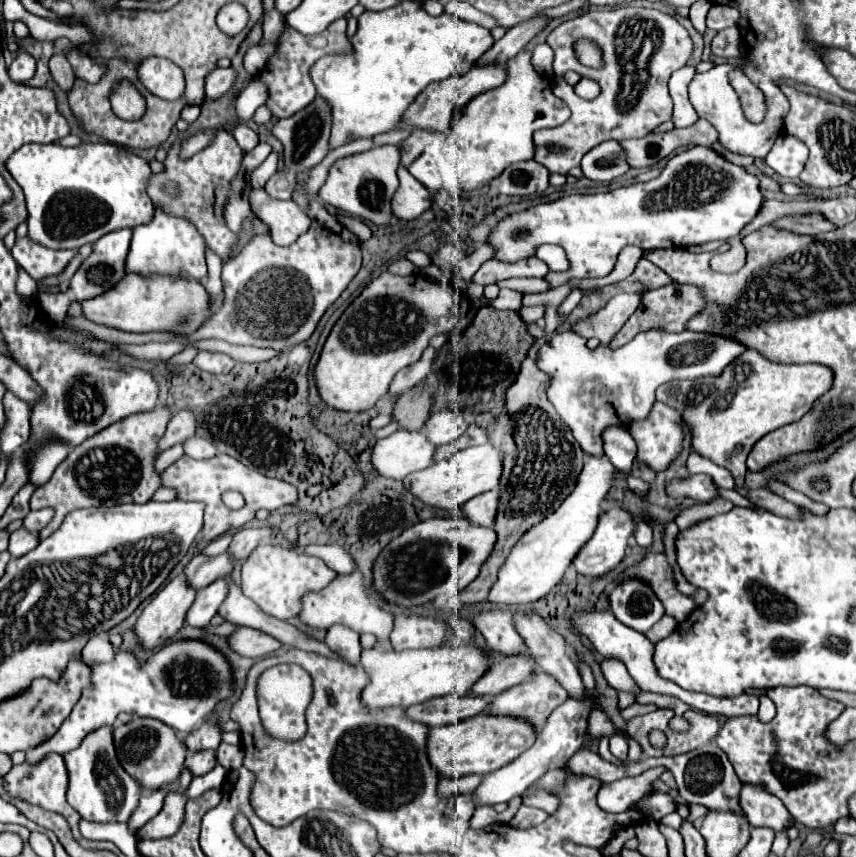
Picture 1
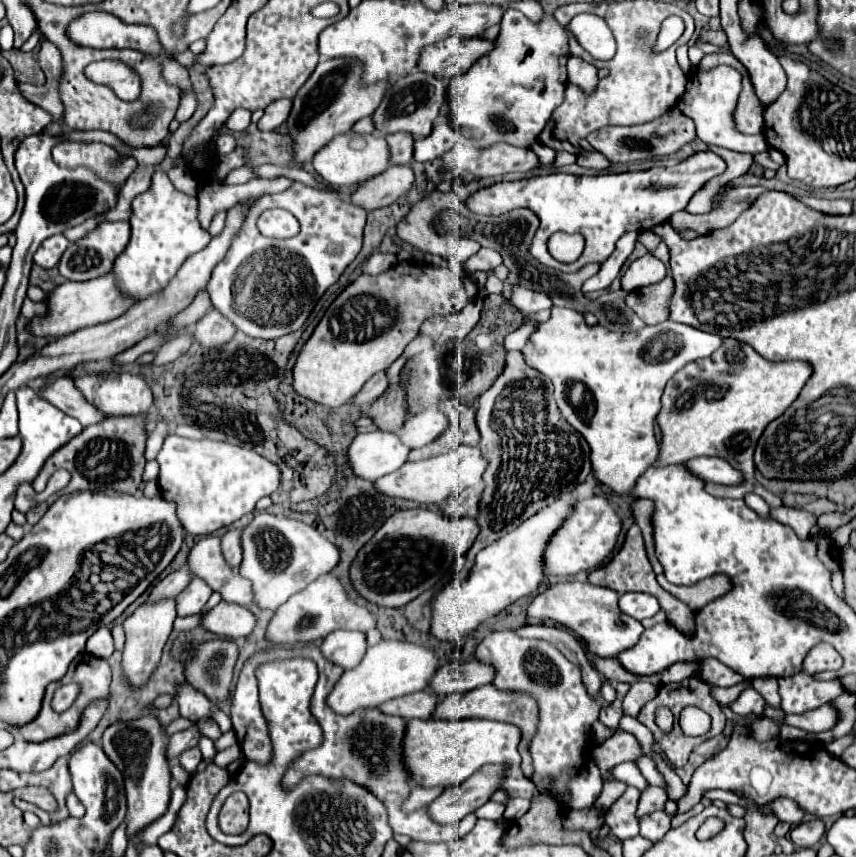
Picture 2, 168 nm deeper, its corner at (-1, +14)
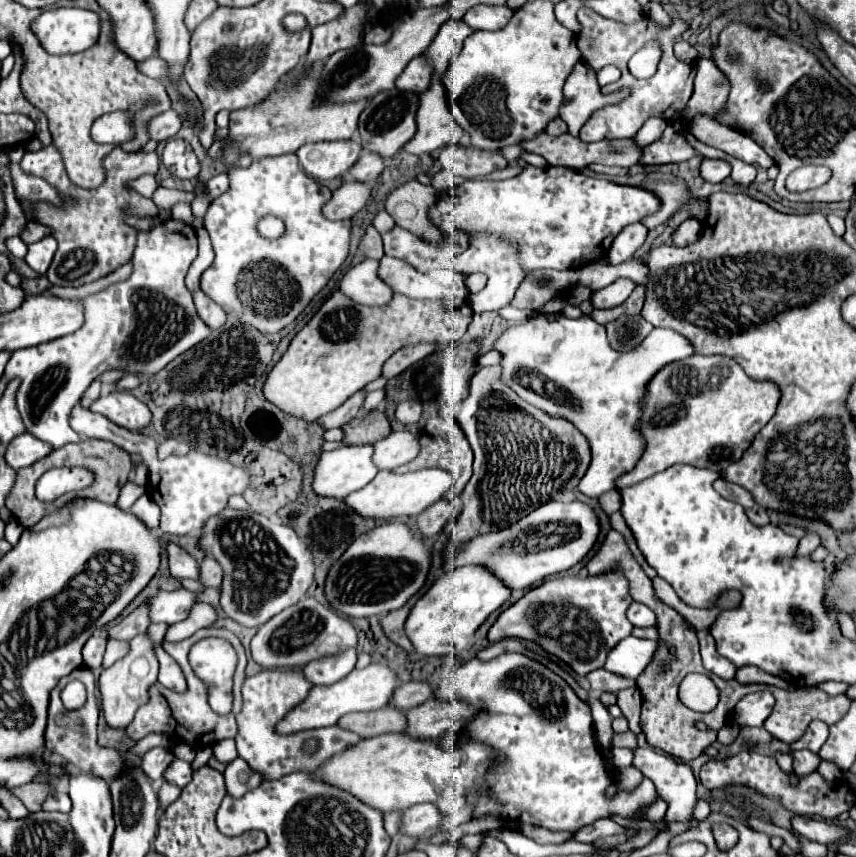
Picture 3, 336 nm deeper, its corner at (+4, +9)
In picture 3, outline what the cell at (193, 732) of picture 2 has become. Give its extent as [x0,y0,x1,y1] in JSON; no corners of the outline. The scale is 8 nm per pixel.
[143,747,175,779]

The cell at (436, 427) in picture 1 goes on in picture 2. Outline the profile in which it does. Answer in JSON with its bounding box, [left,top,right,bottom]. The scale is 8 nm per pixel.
[400,408,446,450]

